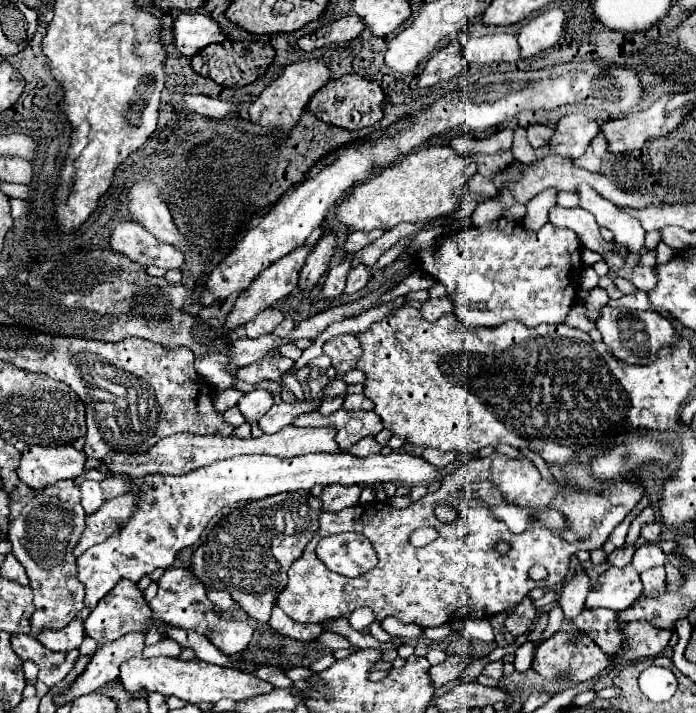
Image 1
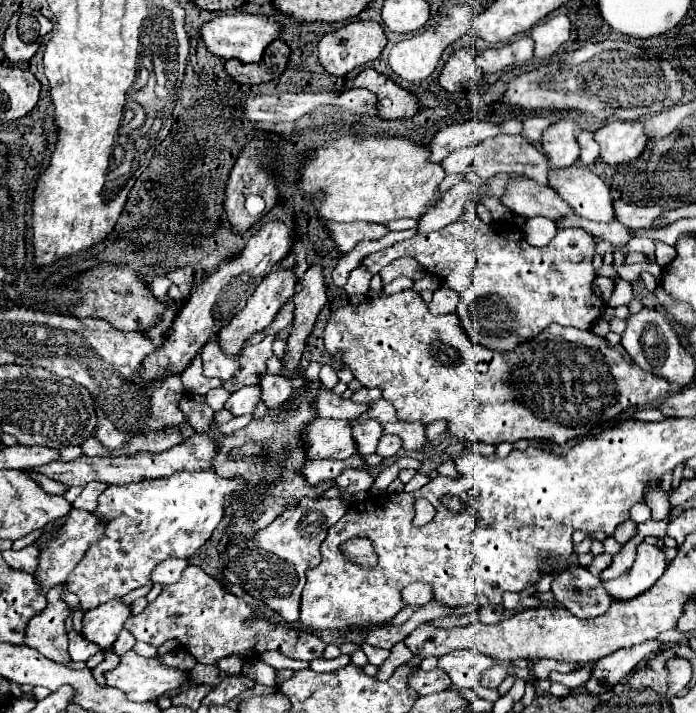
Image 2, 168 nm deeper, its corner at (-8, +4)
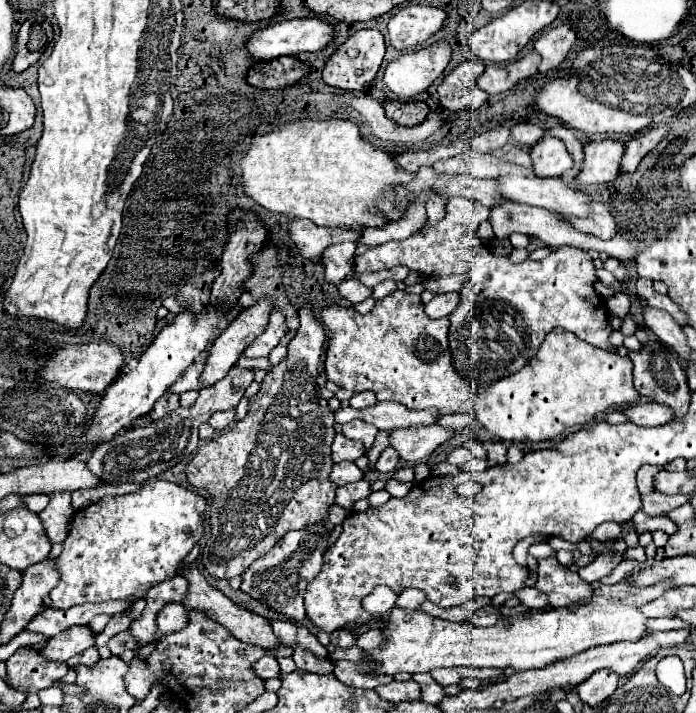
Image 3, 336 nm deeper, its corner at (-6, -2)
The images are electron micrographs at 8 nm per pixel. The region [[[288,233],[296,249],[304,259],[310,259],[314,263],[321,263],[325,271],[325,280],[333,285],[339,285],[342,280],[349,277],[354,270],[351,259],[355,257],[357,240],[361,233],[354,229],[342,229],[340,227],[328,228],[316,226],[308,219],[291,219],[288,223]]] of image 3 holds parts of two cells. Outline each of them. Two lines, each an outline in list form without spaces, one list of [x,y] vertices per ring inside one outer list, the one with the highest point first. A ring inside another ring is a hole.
[[[302,218],[291,219],[288,223],[288,233],[302,257],[314,263],[319,263],[330,245],[338,245],[345,241],[356,243],[361,238],[361,233],[354,229],[320,227],[311,220]]]
[[[345,241],[338,245],[330,245],[325,250],[319,263],[324,267],[325,280],[333,285],[339,285],[342,280],[349,277],[354,270],[351,259],[355,257],[357,244]]]

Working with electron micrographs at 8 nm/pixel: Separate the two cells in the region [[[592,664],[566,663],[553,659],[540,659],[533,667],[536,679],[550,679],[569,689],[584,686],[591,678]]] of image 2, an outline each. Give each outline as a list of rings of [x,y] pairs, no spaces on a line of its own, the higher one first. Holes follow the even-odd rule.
[[[540,659],[533,667],[533,675],[536,679],[545,680],[549,679],[549,675],[551,675],[553,671],[567,673],[575,671],[576,668],[581,666],[581,663],[566,663],[553,659]]]
[[[582,664],[582,666],[576,668],[575,671],[567,673],[553,671],[553,673],[549,675],[549,679],[567,686],[568,689],[575,689],[578,686],[584,686],[584,684],[590,680],[592,668],[592,664]]]

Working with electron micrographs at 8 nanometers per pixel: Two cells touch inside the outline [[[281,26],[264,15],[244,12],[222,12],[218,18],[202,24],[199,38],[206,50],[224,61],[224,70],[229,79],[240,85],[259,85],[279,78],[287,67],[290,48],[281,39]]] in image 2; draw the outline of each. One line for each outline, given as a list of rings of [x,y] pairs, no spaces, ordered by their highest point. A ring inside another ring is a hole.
[[[222,12],[218,18],[202,24],[199,38],[205,44],[206,50],[223,60],[236,59],[246,64],[259,62],[264,49],[274,40],[281,39],[281,26],[264,15],[250,15],[244,12]]]
[[[284,39],[274,40],[264,49],[259,62],[242,63],[236,59],[224,61],[229,79],[240,85],[259,85],[279,78],[287,67],[290,48]]]

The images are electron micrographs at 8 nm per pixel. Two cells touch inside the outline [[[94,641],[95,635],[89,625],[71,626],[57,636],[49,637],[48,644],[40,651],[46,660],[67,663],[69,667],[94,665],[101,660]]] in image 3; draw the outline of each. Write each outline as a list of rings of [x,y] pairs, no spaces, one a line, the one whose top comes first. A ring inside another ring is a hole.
[[[89,625],[71,626],[57,636],[49,637],[48,644],[40,651],[48,661],[67,663],[72,656],[95,647],[94,641],[95,635]]]
[[[96,647],[88,648],[84,650],[80,654],[76,654],[67,661],[67,665],[69,667],[74,667],[74,665],[82,664],[82,665],[94,665],[98,661],[100,661],[100,656],[98,654],[98,650]]]

